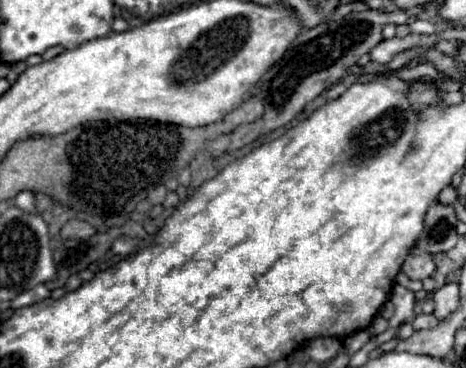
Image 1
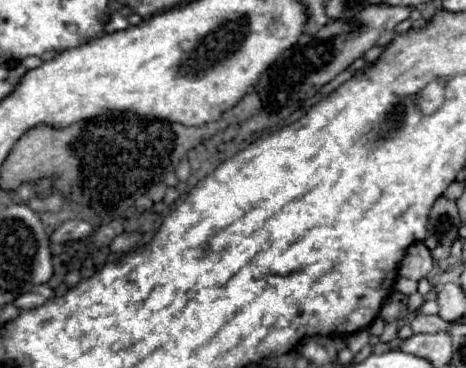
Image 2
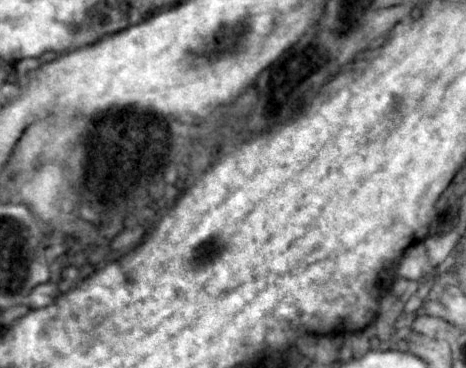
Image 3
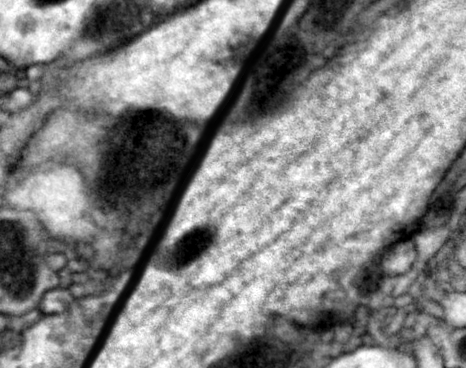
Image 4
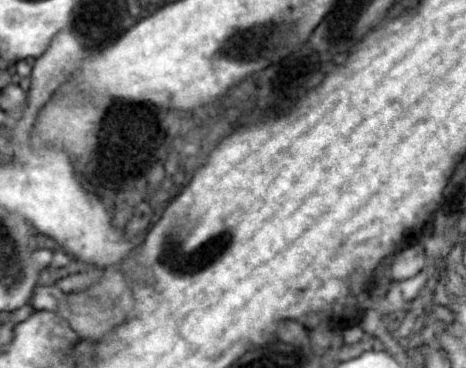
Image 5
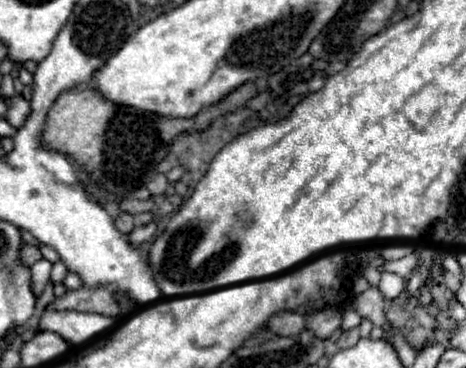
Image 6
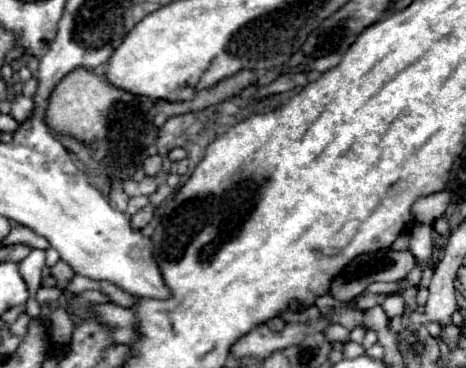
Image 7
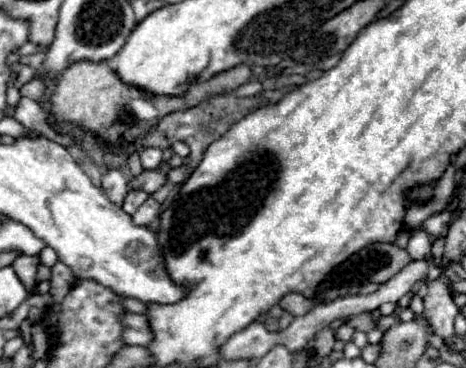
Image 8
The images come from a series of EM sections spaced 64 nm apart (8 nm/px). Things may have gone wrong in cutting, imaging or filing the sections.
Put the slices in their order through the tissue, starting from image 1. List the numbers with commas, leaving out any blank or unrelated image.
1, 2, 3, 4, 5, 6, 7, 8

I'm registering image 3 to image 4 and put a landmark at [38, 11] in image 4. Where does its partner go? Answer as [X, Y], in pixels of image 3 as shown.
[27, 6]

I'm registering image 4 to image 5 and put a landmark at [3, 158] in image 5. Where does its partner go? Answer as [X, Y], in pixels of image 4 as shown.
[11, 162]

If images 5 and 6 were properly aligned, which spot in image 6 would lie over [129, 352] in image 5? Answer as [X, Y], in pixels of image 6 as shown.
[125, 336]

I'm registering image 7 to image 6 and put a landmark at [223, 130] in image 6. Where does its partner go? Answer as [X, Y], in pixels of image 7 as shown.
[221, 121]

